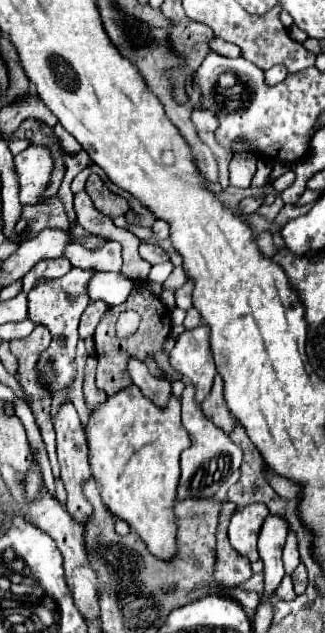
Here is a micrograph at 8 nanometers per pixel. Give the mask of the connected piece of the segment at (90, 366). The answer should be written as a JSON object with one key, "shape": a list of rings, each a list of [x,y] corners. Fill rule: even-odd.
{"shape":[[[91,356],[87,358],[87,366],[85,366],[85,400],[89,408],[95,408],[95,404],[103,402],[107,398],[107,394],[103,390],[99,390],[95,386],[95,368],[97,368],[97,358]]]}

